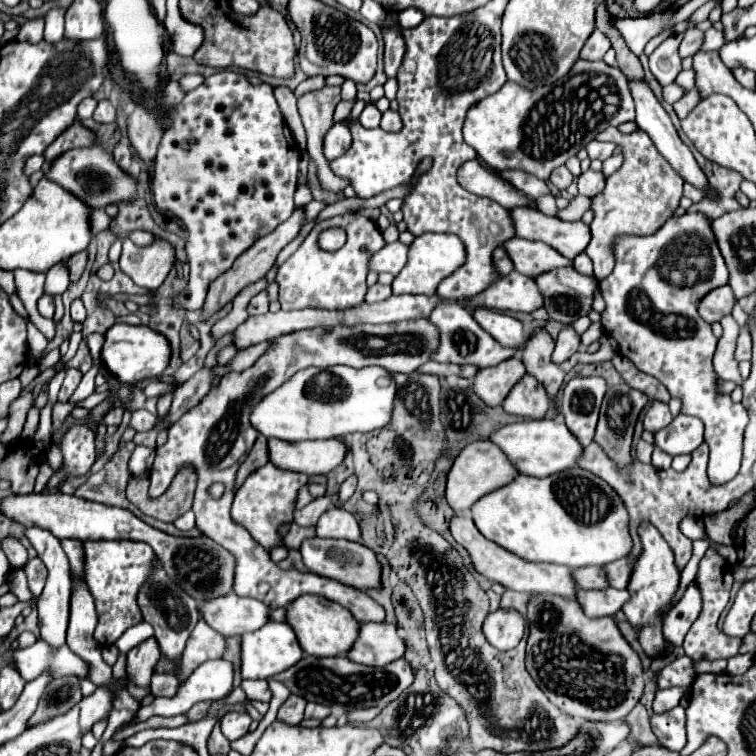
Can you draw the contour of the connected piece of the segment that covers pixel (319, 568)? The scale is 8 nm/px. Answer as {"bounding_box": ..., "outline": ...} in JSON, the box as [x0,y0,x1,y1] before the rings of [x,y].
{"bounding_box":[300,538,382,592],"outline":[[[308,538],[302,542],[300,548],[302,562],[308,572],[326,576],[330,580],[342,582],[346,586],[352,586],[356,590],[368,592],[368,590],[380,590],[382,588],[382,564],[378,562],[378,556],[374,550],[366,548],[360,542],[348,542],[348,540],[330,540],[330,538]]]}

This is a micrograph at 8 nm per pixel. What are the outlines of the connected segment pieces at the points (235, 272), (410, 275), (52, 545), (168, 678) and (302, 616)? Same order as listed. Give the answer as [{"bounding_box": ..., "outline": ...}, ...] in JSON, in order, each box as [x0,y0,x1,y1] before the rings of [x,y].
[{"bounding_box":[204,210,304,316],"outline":[[[294,210],[292,216],[290,216],[286,222],[282,222],[282,224],[280,224],[274,232],[270,232],[268,236],[262,236],[258,242],[254,242],[244,254],[240,254],[240,258],[236,258],[236,262],[232,264],[230,270],[226,270],[224,274],[220,274],[216,280],[210,282],[210,288],[208,288],[208,294],[206,294],[206,304],[204,304],[204,316],[212,316],[212,314],[218,312],[224,304],[232,302],[232,298],[234,298],[242,288],[246,288],[248,284],[258,282],[258,280],[262,280],[262,278],[266,276],[266,272],[272,268],[272,264],[274,264],[278,252],[280,252],[288,242],[292,242],[292,240],[298,236],[298,232],[300,232],[300,228],[302,228],[302,214],[304,214],[302,210]]]},{"bounding_box":[392,232,466,294],"outline":[[[426,232],[422,236],[416,236],[408,250],[408,262],[402,268],[402,272],[392,282],[394,294],[436,294],[436,286],[442,278],[452,274],[458,266],[462,266],[466,260],[464,244],[456,234],[436,234]]]},{"bounding_box":[26,528,70,648],"outline":[[[28,528],[26,536],[30,538],[32,546],[36,548],[38,556],[42,558],[42,562],[48,568],[48,580],[44,586],[44,592],[40,594],[40,602],[38,602],[38,622],[40,622],[40,638],[44,642],[48,642],[50,646],[58,648],[64,646],[64,634],[68,628],[68,608],[70,608],[70,566],[68,566],[68,558],[60,546],[60,540],[44,528]]]},{"bounding_box":[152,674,180,696],"outline":[[[154,674],[152,676],[152,696],[174,696],[180,686],[180,680],[174,674]]]},{"bounding_box":[288,596,360,658],"outline":[[[304,596],[298,598],[288,606],[288,624],[294,628],[300,646],[306,654],[322,658],[322,656],[342,656],[352,648],[352,642],[356,642],[360,632],[360,622],[350,614],[350,610],[344,610],[344,606],[330,602],[322,596]]]}]

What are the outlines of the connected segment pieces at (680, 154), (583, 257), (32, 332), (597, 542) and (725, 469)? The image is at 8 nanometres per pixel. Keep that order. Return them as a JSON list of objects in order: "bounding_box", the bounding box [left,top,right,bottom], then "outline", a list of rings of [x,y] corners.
[{"bounding_box":[628,78,708,196],"outline":[[[628,78],[628,88],[630,88],[632,98],[634,98],[634,104],[636,104],[636,124],[652,138],[654,146],[656,146],[658,152],[670,162],[670,166],[672,166],[688,184],[692,184],[694,188],[698,188],[698,190],[706,196],[706,194],[708,194],[708,178],[706,178],[704,170],[698,166],[698,162],[696,162],[696,158],[692,156],[690,148],[688,148],[686,144],[682,144],[682,140],[680,140],[676,128],[672,126],[668,114],[664,112],[664,108],[662,108],[660,102],[656,100],[656,96],[654,96],[654,92],[650,90],[648,82],[646,82],[644,78],[642,78],[642,80],[638,80],[638,78]]]},{"bounding_box":[573,252,593,275],"outline":[[[583,252],[573,259],[573,267],[584,275],[593,275],[593,263],[588,255]]]},{"bounding_box":[26,320,48,358],"outline":[[[26,320],[26,328],[28,328],[28,344],[30,344],[30,356],[32,358],[38,358],[40,354],[42,354],[42,350],[46,348],[46,344],[48,344],[48,340],[46,340],[46,336],[30,322],[30,320]]]},{"bounding_box":[472,468,632,570],"outline":[[[570,468],[546,478],[520,476],[508,486],[480,498],[472,506],[472,518],[482,536],[528,562],[554,562],[576,570],[582,566],[606,566],[608,562],[624,558],[624,554],[632,550],[624,502],[620,502],[620,496],[612,490],[612,486],[584,468]]]},{"bounding_box":[600,212,748,484],"outline":[[[686,212],[686,214],[680,216],[680,218],[670,218],[670,220],[668,220],[656,234],[652,234],[652,236],[626,236],[626,238],[620,238],[614,252],[616,252],[616,266],[614,266],[614,270],[612,270],[612,274],[610,274],[608,278],[600,280],[602,298],[604,298],[604,302],[606,302],[606,310],[602,312],[602,320],[600,320],[600,322],[602,322],[604,330],[606,330],[606,334],[612,336],[612,338],[618,342],[620,354],[622,354],[622,356],[630,358],[642,372],[652,374],[654,378],[658,378],[658,380],[668,388],[668,392],[670,392],[672,396],[682,398],[682,412],[684,412],[684,414],[698,416],[698,418],[704,422],[704,426],[706,426],[706,444],[710,446],[708,478],[710,478],[712,484],[724,484],[724,482],[732,480],[732,478],[738,474],[740,460],[742,460],[742,434],[744,434],[744,428],[746,428],[746,424],[748,424],[748,412],[744,410],[742,404],[734,404],[734,402],[730,400],[730,396],[722,396],[722,394],[716,392],[716,386],[714,386],[714,382],[716,382],[716,372],[714,372],[714,368],[712,368],[712,354],[714,354],[714,350],[716,350],[716,342],[718,342],[718,340],[716,340],[714,334],[712,334],[710,324],[704,322],[704,320],[700,320],[700,316],[698,316],[698,312],[696,312],[696,304],[700,302],[700,298],[702,298],[704,294],[708,294],[710,290],[714,290],[714,288],[718,288],[718,286],[724,286],[724,284],[728,282],[728,270],[726,270],[724,258],[722,258],[722,254],[720,254],[720,250],[718,250],[718,246],[716,246],[714,234],[712,234],[712,230],[710,230],[710,220],[708,220],[704,214],[690,214],[690,212]]]}]

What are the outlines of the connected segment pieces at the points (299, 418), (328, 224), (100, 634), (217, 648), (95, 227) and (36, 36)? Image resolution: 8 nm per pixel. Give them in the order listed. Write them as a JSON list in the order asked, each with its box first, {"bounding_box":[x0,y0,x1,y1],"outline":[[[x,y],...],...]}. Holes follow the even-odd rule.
[{"bounding_box":[250,366,396,442],"outline":[[[314,366],[300,370],[286,384],[282,384],[278,390],[268,394],[258,406],[254,406],[250,422],[266,438],[280,438],[288,442],[330,440],[330,438],[344,438],[356,432],[380,430],[388,426],[388,420],[392,420],[392,406],[396,398],[396,384],[394,382],[382,384],[384,376],[386,374],[378,378],[370,378],[370,366],[360,370],[354,370],[352,366],[330,366],[322,372],[316,372]]]},{"bounding_box":[276,214,384,310],"outline":[[[344,214],[334,216],[330,220],[324,220],[312,228],[312,232],[304,238],[304,242],[298,246],[298,250],[278,268],[276,284],[280,286],[280,304],[282,310],[302,310],[302,308],[320,308],[320,310],[348,310],[352,306],[358,306],[364,302],[366,296],[366,264],[368,254],[380,250],[384,246],[382,232],[378,226],[358,214]],[[332,228],[344,228],[346,230],[346,244],[336,250],[328,252],[318,246],[318,236]],[[366,248],[366,252],[362,252]]]},{"bounding_box":[84,542,154,646],"outline":[[[84,542],[84,574],[88,590],[96,600],[98,626],[94,638],[98,644],[112,646],[126,628],[142,620],[142,612],[136,602],[140,586],[148,582],[148,566],[152,566],[154,550],[140,542]]]},{"bounding_box":[154,618,226,678],"outline":[[[200,618],[188,638],[184,654],[180,656],[180,666],[168,666],[168,662],[160,658],[158,664],[154,666],[154,672],[156,670],[178,670],[180,678],[188,678],[194,672],[194,668],[198,668],[202,662],[222,658],[224,652],[226,652],[226,638],[216,634],[216,630],[212,630],[212,626],[208,626],[208,622]]]},{"bounding_box":[90,209,112,235],"outline":[[[96,209],[90,214],[90,227],[92,235],[106,229],[112,222],[112,218],[105,212],[104,209]]]},{"bounding_box":[18,18,44,44],"outline":[[[42,18],[28,20],[28,22],[20,28],[20,32],[18,32],[18,40],[20,40],[20,42],[24,40],[24,42],[36,44],[36,42],[42,40],[42,32],[44,32],[44,20],[42,20]]]}]

